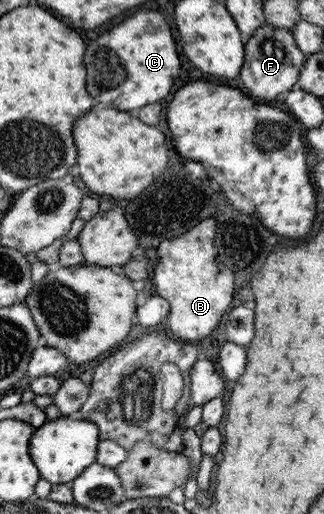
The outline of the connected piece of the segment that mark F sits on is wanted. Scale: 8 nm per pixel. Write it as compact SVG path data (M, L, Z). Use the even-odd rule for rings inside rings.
M265 23L244 44L244 61L238 73L239 85L243 85L243 89L247 89L254 99L269 102L277 95L294 89L305 57L295 46L289 31Z

